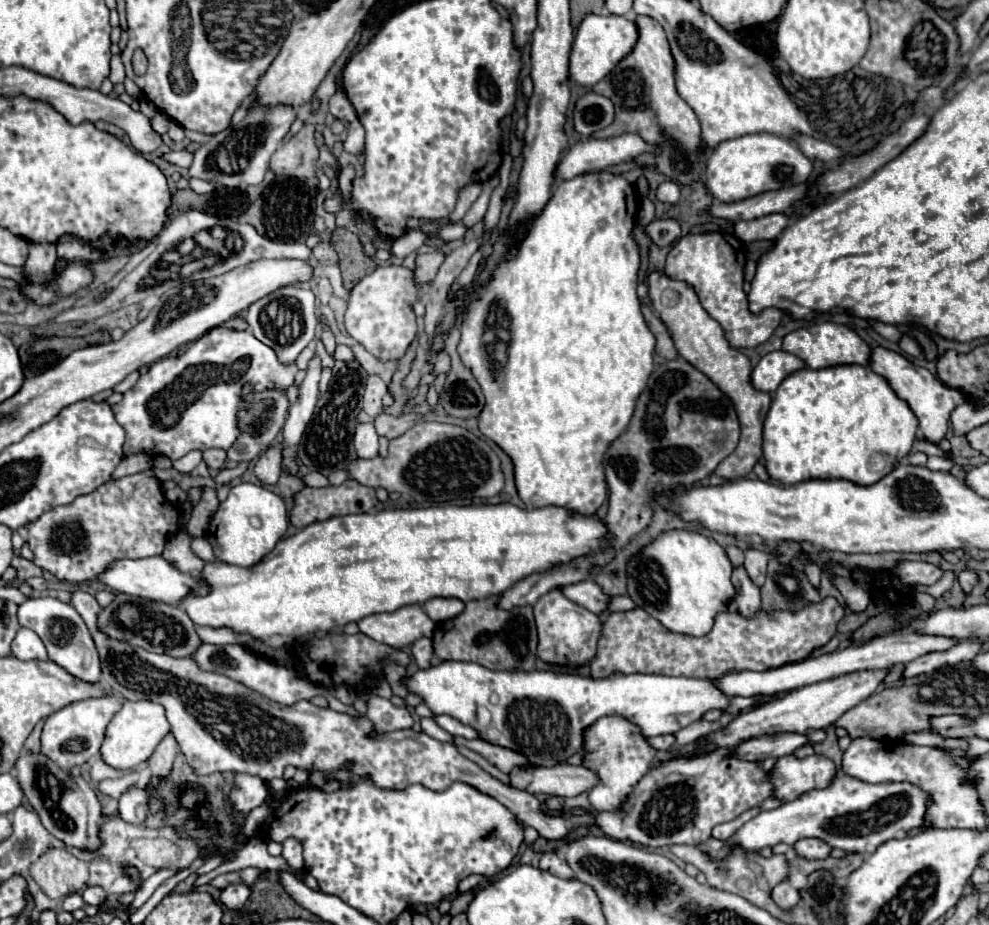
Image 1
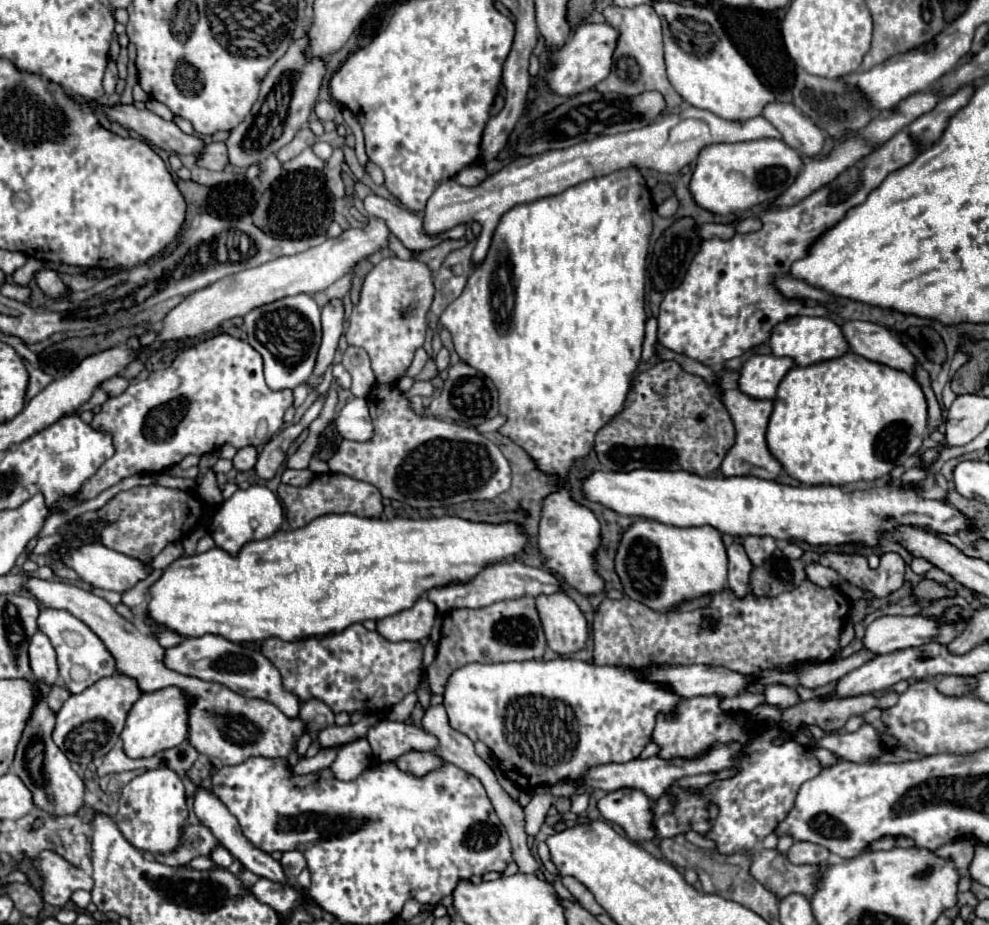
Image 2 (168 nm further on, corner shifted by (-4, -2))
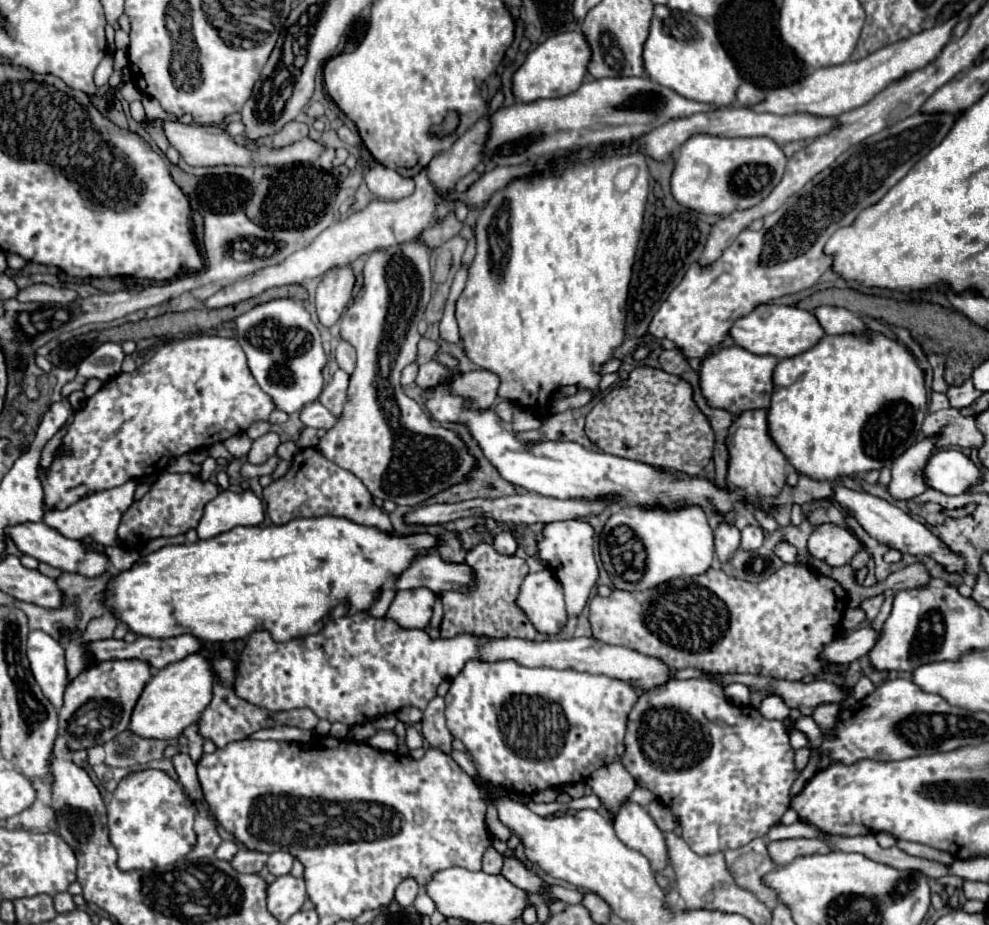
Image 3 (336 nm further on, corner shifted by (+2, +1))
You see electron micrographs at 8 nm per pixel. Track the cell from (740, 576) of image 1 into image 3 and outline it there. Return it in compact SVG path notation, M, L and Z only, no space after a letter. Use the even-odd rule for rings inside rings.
M721 523L715 531L715 551L721 563L729 563L733 553L739 549L739 529L727 523Z

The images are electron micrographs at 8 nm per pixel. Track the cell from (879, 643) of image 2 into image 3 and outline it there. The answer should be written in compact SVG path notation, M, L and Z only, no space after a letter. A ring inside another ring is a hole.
M861 627L855 629L853 633L849 633L843 639L837 639L833 643L829 643L829 647L825 647L823 651L823 659L827 663L839 663L839 665L849 665L851 661L867 655L877 639L879 639L879 631L875 631L873 627Z

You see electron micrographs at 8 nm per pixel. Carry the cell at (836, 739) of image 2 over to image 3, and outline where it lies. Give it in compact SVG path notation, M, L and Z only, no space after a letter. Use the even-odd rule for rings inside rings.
M821 705L815 709L813 713L815 723L831 737L835 737L835 723L837 723L837 713L835 713L835 705Z

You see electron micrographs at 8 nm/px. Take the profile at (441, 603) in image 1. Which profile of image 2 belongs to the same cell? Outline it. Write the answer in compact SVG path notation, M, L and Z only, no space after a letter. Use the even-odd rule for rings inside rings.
M505 560L505 562L485 566L475 578L471 578L471 582L455 582L451 586L441 586L439 590L431 588L431 590L427 590L425 596L437 606L437 610L441 614L445 614L455 608L483 608L483 606L489 606L491 602L499 602L499 600L507 600L507 598L521 598L521 596L535 598L539 594L553 594L557 590L561 590L559 582L555 580L555 576L549 570L529 568L521 562Z

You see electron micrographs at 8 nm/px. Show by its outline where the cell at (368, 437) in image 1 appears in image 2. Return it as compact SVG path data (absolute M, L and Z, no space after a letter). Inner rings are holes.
M353 398L351 402L347 402L341 408L341 412L335 416L333 424L335 424L337 432L347 440L365 442L373 434L367 402L363 398Z

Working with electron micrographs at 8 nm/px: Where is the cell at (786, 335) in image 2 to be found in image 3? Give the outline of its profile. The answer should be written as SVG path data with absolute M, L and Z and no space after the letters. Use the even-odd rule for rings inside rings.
M765 305L765 307L757 307L757 311L753 311L751 315L737 319L729 335L737 341L739 347L755 355L775 355L777 359L785 359L815 347L825 337L825 331L817 323L815 315L805 309L787 307L787 305Z

